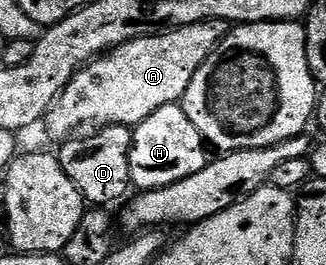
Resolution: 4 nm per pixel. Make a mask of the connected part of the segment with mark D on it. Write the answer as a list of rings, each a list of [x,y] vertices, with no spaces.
[[[109,124],[103,125],[101,128],[95,129],[90,133],[94,132],[95,134],[90,134],[87,138],[71,136],[65,139],[59,145],[62,147],[57,147],[56,153],[58,162],[62,165],[62,171],[66,173],[68,180],[72,180],[72,184],[76,184],[76,188],[81,192],[83,199],[91,207],[110,208],[113,207],[113,202],[119,201],[118,203],[121,203],[132,190],[132,183],[130,181],[130,149],[134,143],[134,132],[129,126],[112,126]]]

